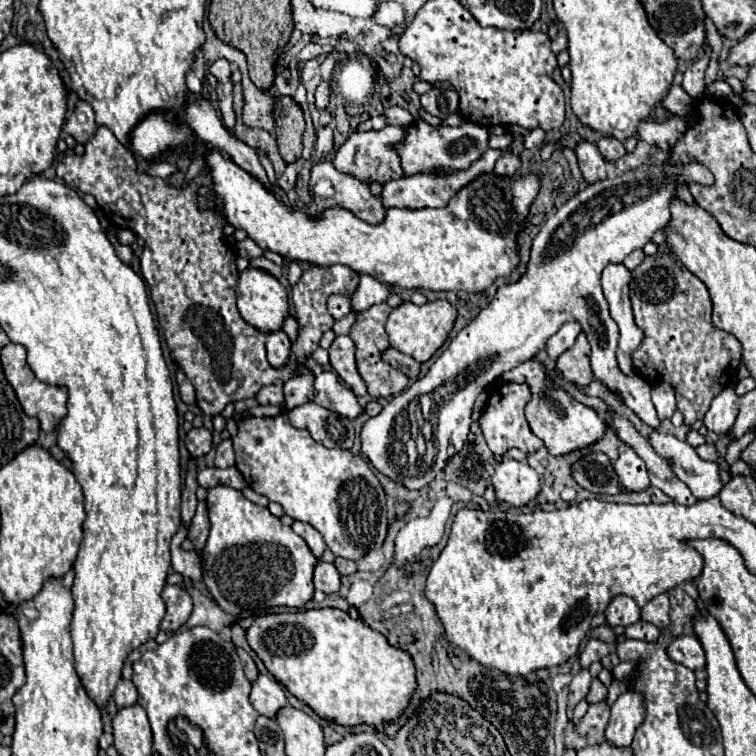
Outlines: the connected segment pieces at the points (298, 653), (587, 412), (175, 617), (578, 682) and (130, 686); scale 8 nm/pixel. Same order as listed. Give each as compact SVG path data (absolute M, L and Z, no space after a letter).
M317 608L303 612L265 614L261 626L253 624L247 630L249 646L263 660L265 668L299 700L303 700L315 714L341 726L385 726L397 722L407 710L409 700L417 688L415 664L409 652L395 648L387 638L369 628L363 620L353 620L347 612L337 608Z
M531 358L523 364L517 364L513 370L501 376L505 382L519 382L529 386L531 400L525 406L525 416L533 434L537 434L543 440L543 444L549 448L551 454L567 454L599 440L607 428L605 420L601 420L593 408L577 402L567 390L559 388L557 384L551 384L553 380L549 380L549 376L545 374L547 374L547 366Z
M167 584L161 592L161 598L167 606L167 614L161 620L161 630L171 632L171 630L181 628L187 622L191 610L193 610L191 596L185 590L181 590L179 586L169 586Z
M579 670L577 674L573 674L573 680L571 680L571 686L569 686L569 696L567 696L567 706L575 708L581 700L585 700L589 686L591 686L589 670Z
M121 680L121 682L117 684L117 688L115 688L113 698L115 698L117 708L127 708L127 706L137 704L139 694L137 694L137 688L135 688L135 684L133 684L131 680Z

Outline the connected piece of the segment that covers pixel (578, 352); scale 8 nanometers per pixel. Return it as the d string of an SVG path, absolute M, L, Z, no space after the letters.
M581 332L577 336L575 344L557 358L557 368L561 370L561 374L567 380L571 380L571 382L575 382L579 386L587 386L593 380L589 354L591 354L591 346L589 346L589 342L585 338L585 332Z

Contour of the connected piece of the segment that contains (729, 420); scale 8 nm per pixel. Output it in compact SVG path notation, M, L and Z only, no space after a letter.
M725 388L705 414L705 426L715 434L725 434L733 428L737 418L737 394L733 388Z

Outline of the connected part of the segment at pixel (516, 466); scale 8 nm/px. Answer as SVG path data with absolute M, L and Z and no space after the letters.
M501 460L495 466L493 486L497 500L515 508L529 504L529 500L533 500L541 490L537 472L527 462L517 460Z

